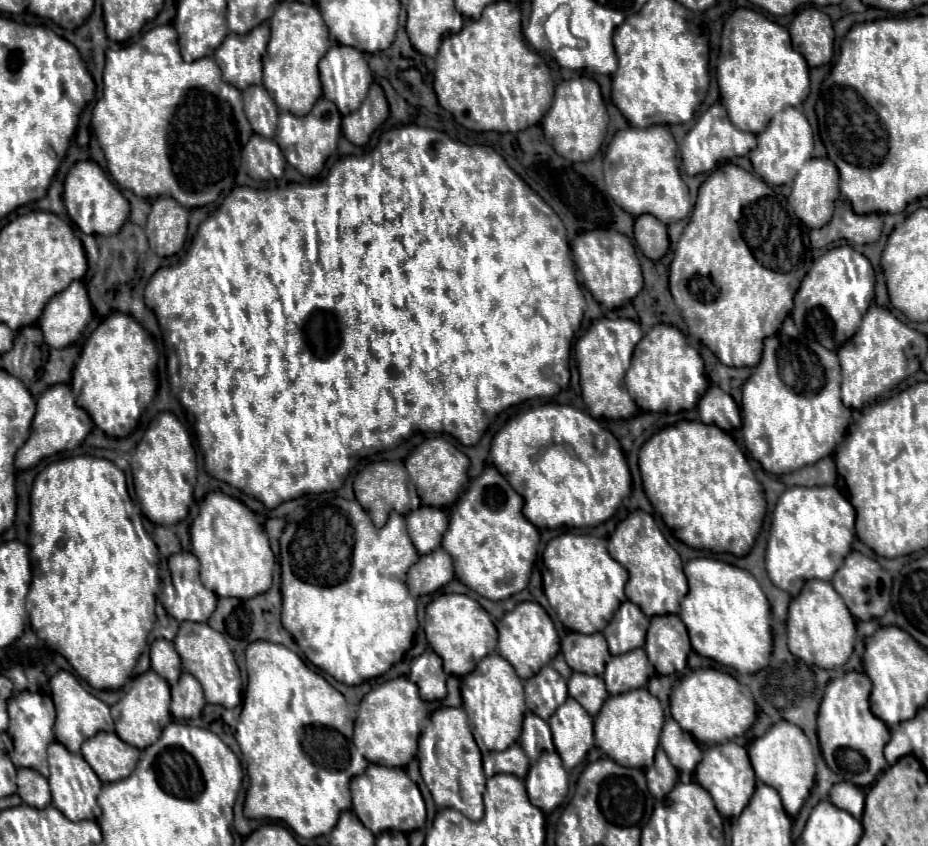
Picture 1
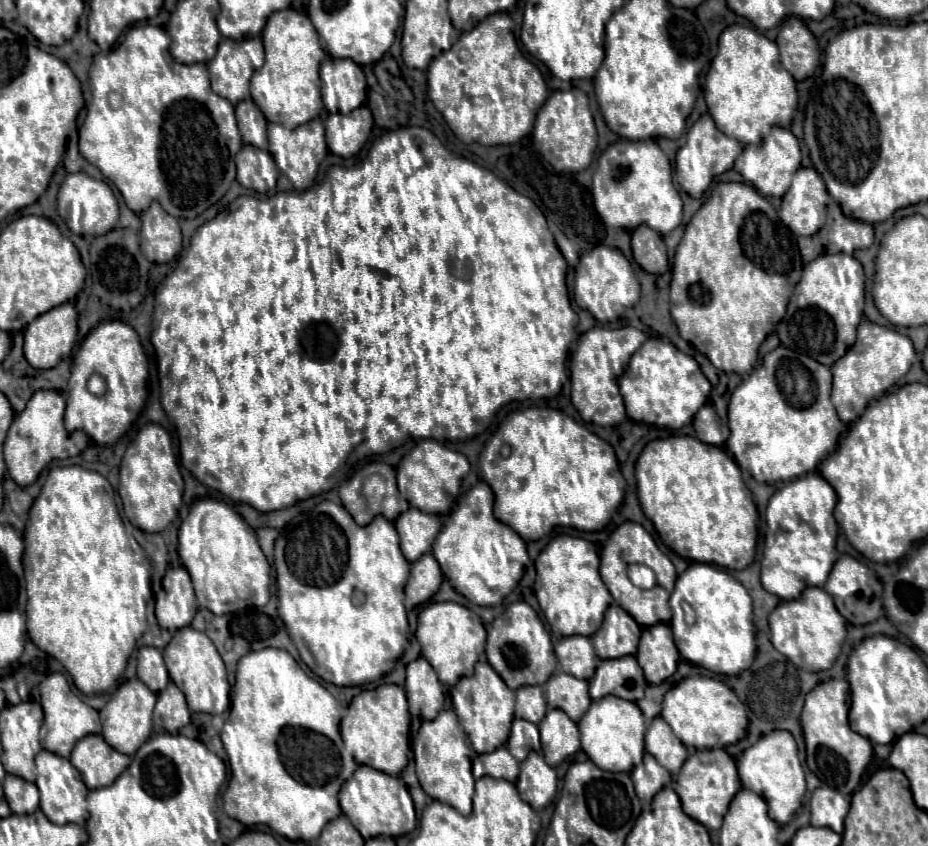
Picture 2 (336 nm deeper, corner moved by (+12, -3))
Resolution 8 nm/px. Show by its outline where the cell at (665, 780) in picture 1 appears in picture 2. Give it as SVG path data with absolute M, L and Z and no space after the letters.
M646 753L642 765L632 771L632 781L634 789L638 791L638 799L650 803L650 799L670 783L670 773L652 755Z

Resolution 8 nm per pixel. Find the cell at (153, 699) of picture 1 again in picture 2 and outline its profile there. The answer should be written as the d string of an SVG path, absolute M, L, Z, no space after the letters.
M130 679L124 685L120 685L116 695L100 711L100 721L104 727L102 737L106 739L106 743L110 743L110 747L114 747L116 751L122 751L124 755L132 757L134 751L138 751L138 747L142 747L142 743L152 733L154 705L156 705L156 695L140 679Z

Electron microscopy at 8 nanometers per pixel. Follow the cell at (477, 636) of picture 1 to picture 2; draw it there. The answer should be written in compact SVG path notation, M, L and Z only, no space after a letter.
M450 601L430 603L418 615L416 639L422 647L422 657L434 667L438 679L446 687L452 687L458 679L474 673L474 663L486 645L486 629L482 625L482 619L464 605Z

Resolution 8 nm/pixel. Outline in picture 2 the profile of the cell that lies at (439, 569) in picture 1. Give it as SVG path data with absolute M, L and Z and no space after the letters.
M426 553L422 555L422 559L418 559L418 563L412 563L410 579L406 583L406 597L414 605L426 603L438 591L440 583L442 583L442 571L438 567L438 561L434 559L434 555Z

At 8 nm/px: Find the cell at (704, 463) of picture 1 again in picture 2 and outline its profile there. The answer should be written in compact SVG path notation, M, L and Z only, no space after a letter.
M696 437L648 443L636 461L638 499L662 543L680 557L726 569L746 569L756 553L758 511L734 457Z

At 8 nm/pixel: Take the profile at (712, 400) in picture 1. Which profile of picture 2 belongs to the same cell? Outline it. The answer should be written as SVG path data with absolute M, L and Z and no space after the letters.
M706 403L694 417L696 437L710 445L724 446L729 437L729 429L725 421L718 418L710 403Z

